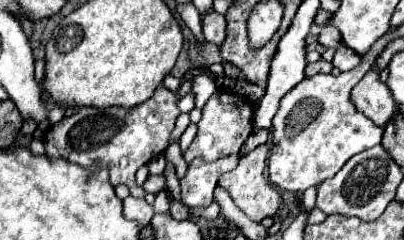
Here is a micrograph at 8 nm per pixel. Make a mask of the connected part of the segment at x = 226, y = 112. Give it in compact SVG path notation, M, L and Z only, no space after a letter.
M215 92L214 96L204 104L202 108L202 118L198 122L198 132L196 138L192 140L190 148L184 152L184 160L190 162L192 158L202 158L202 160L218 160L228 154L238 154L244 140L250 136L252 128L252 106L248 104L248 110L240 110L238 106L244 104L245 98L226 94L226 92Z

